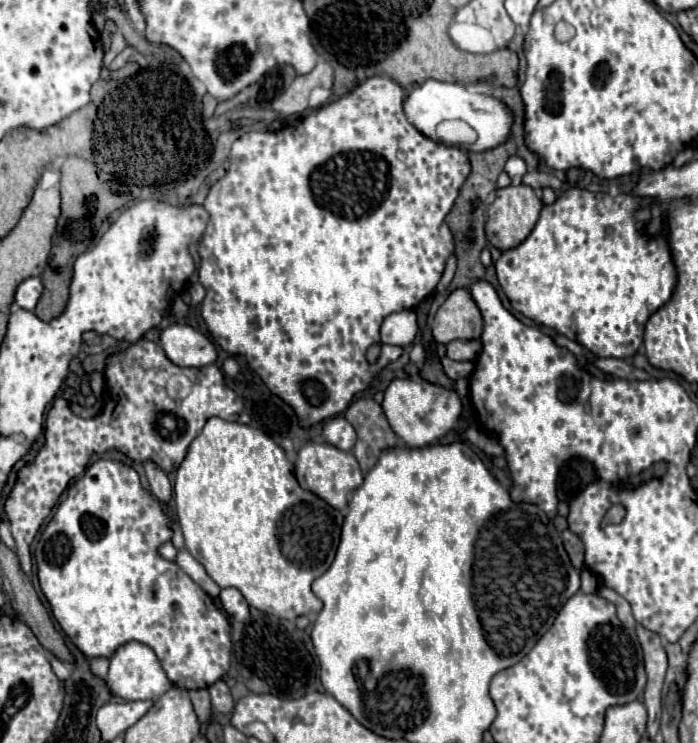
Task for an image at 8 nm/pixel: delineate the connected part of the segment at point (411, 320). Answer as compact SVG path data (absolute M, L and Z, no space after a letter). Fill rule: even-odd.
M413 310L389 314L381 324L381 342L393 346L407 346L417 336L417 316Z

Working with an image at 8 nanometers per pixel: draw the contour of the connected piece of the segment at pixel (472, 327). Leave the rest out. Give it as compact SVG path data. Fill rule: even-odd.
M467 288L453 290L437 310L433 338L441 344L451 340L477 340L483 330L483 316Z

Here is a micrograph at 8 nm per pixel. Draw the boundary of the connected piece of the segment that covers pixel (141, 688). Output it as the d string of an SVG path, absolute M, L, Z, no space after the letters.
M127 642L123 648L119 648L113 654L105 682L107 682L107 688L123 700L153 700L163 696L173 686L167 680L167 674L163 672L155 652L139 642Z

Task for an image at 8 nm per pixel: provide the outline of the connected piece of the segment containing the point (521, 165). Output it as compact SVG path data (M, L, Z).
M513 156L513 158L509 158L507 164L505 164L505 172L507 172L509 176L523 176L523 174L527 172L527 166L525 166L525 162L523 162L519 156Z

